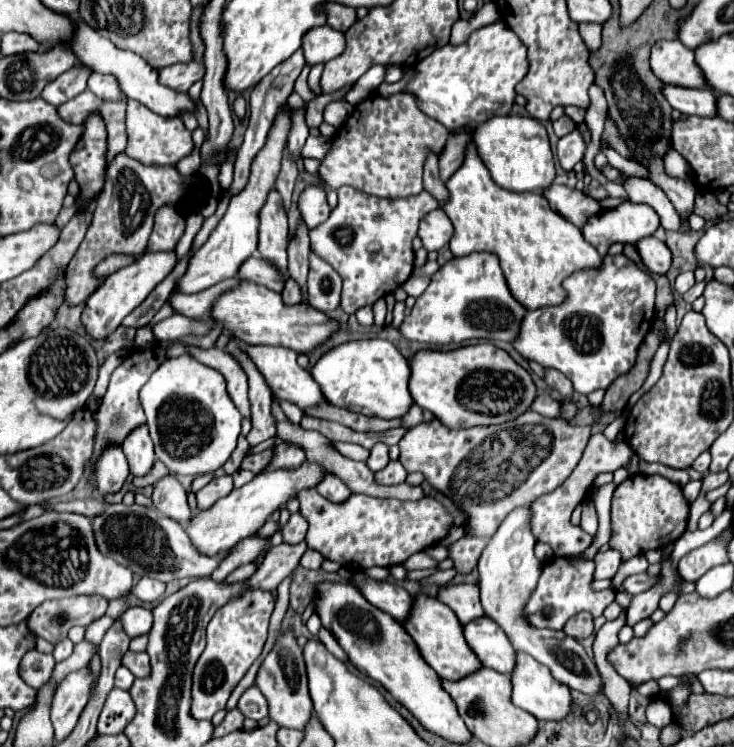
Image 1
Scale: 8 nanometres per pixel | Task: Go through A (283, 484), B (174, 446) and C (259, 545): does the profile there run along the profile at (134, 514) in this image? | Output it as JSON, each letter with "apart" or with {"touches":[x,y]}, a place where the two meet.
{"A":{"touches":[195,547]},"B":"apart","C":{"touches":[218,563]}}

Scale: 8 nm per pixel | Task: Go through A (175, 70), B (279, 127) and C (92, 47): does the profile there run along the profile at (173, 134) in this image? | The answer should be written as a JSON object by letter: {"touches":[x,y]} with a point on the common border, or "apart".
{"A":"apart","B":"apart","C":{"touches":[151,108]}}

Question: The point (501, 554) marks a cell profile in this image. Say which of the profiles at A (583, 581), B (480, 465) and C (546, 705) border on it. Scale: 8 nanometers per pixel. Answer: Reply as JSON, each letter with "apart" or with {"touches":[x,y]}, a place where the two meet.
{"A":{"touches":[526,603]},"B":{"touches":[496,531]},"C":{"touches":[547,667]}}

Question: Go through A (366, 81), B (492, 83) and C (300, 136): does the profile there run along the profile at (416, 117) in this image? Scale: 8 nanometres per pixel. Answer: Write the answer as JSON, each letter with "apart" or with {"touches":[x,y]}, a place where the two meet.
{"A":{"touches":[364,99]},"B":{"touches":[423,110]},"C":{"touches":[303,147]}}

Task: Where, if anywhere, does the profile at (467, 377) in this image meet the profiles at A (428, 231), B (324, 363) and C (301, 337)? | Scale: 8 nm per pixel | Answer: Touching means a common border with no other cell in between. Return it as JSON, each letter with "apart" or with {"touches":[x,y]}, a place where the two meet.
{"A":"apart","B":{"touches":[408,382]},"C":"apart"}

